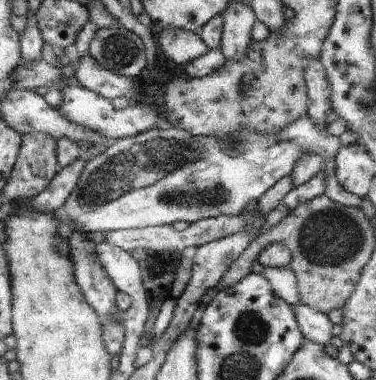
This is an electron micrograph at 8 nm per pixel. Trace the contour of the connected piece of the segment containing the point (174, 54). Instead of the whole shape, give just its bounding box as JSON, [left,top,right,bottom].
[157,28,211,64]

